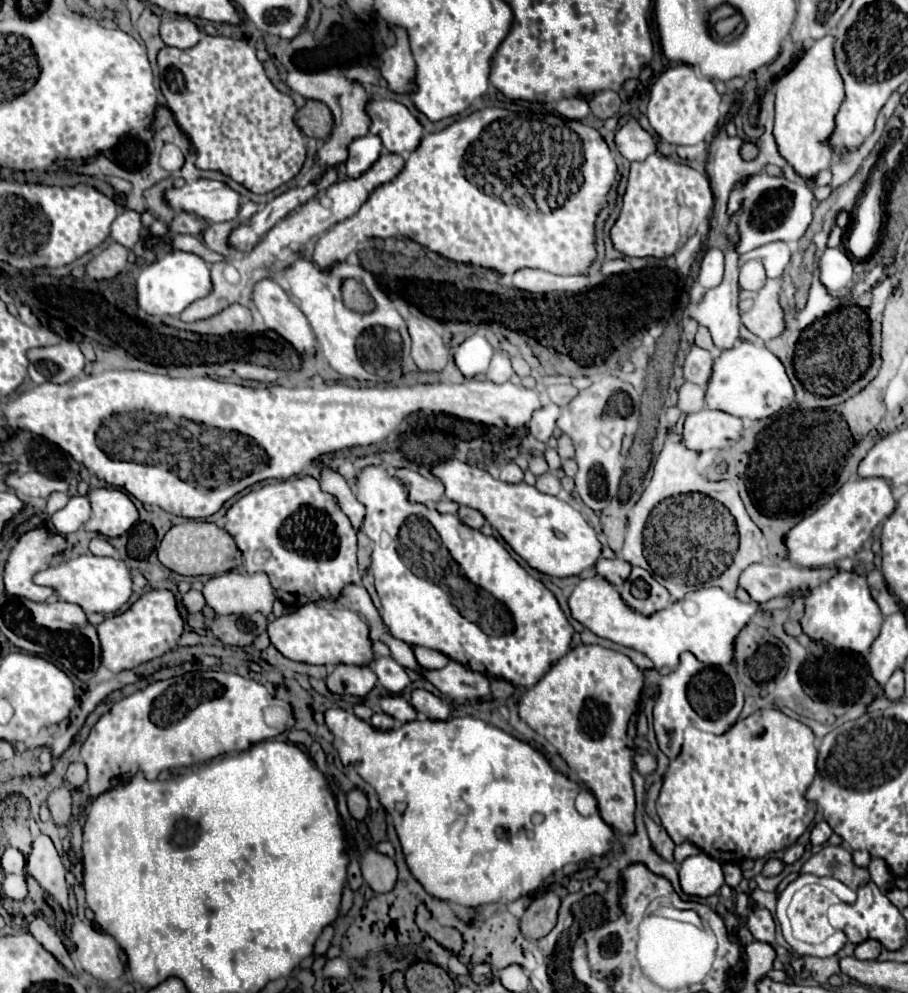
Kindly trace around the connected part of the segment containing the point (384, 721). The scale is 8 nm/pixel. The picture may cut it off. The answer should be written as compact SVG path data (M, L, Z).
M374 714L370 724L376 728L376 730L392 730L394 728L394 718L388 716L388 714Z

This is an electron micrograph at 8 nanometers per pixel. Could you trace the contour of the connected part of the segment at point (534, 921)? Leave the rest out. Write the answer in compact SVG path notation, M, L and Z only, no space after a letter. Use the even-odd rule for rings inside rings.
M548 892L540 898L534 898L520 920L522 934L528 940L544 938L556 926L558 908L560 908L560 898L554 892Z

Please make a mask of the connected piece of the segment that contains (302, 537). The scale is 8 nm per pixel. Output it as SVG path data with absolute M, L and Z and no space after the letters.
M298 476L250 490L226 512L226 530L236 540L236 546L242 550L246 572L268 574L278 600L288 606L300 608L320 598L338 598L348 584L360 584L362 580L356 562L356 530L352 528L348 516L338 508L336 498L324 492L318 480L312 476Z

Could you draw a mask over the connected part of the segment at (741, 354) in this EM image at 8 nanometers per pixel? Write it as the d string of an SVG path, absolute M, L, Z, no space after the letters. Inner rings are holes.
M740 342L714 360L712 382L706 388L706 404L708 408L738 418L760 420L794 404L794 386L788 380L784 364L766 346Z

